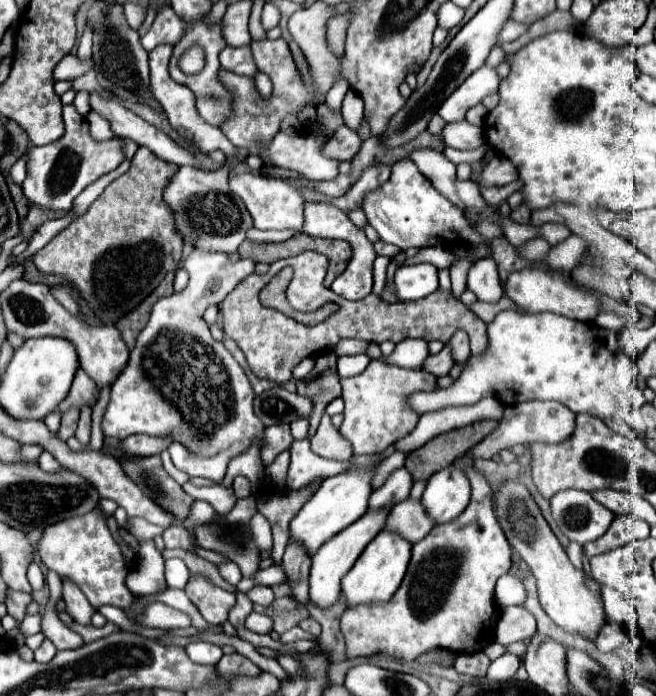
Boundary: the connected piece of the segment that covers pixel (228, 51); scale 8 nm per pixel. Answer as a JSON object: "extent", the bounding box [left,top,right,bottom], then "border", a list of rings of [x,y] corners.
{"extent":[219,46,259,78],"border":[[[227,46],[227,48],[221,50],[219,60],[221,60],[221,66],[225,70],[231,70],[231,72],[241,74],[241,76],[253,78],[259,72],[257,66],[255,66],[255,60],[253,60],[253,54],[251,54],[249,46],[241,46],[241,48]]]}

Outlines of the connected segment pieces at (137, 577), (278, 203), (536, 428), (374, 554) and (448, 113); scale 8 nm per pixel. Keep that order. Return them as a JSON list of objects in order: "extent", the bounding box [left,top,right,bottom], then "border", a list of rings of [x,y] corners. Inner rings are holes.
[{"extent":[127,540,165,596],"border":[[[141,540],[139,542],[139,566],[129,572],[127,576],[127,588],[135,596],[147,596],[157,594],[165,590],[165,564],[161,552],[155,548],[153,540]]]},{"extent":[229,172,303,232],"border":[[[243,172],[243,174],[231,174],[229,176],[231,190],[239,194],[251,212],[251,218],[255,222],[255,228],[259,230],[295,230],[299,232],[303,228],[303,194],[289,182],[279,178],[265,178],[259,174]]]},{"extent":[471,400,575,458],"border":[[[539,400],[521,402],[521,404],[505,406],[505,414],[499,428],[493,434],[489,434],[483,442],[479,442],[471,450],[471,454],[473,458],[493,458],[501,450],[507,450],[515,444],[531,444],[531,442],[559,444],[571,438],[573,432],[575,432],[575,414],[567,410],[567,406],[563,406],[561,402],[539,402]]]},{"extent":[341,530,411,606],"border":[[[381,530],[363,550],[363,554],[357,558],[355,566],[345,574],[341,580],[341,590],[347,596],[347,606],[357,606],[357,604],[375,604],[375,602],[387,602],[395,590],[399,588],[407,564],[411,560],[411,542],[407,542],[401,534]]]},{"extent":[437,66,499,122],"border":[[[481,66],[473,72],[437,110],[437,114],[447,122],[459,122],[465,118],[465,112],[479,104],[483,96],[495,92],[499,86],[499,76],[495,68]]]}]

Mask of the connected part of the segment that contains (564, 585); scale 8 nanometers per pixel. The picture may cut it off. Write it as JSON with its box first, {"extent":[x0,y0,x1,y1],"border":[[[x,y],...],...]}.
{"extent":[495,480,607,640],"border":[[[517,480],[505,482],[499,488],[499,492],[495,494],[495,506],[497,506],[497,520],[503,528],[509,544],[527,562],[527,566],[531,568],[531,572],[537,580],[539,602],[543,606],[543,610],[549,614],[549,618],[557,626],[561,626],[565,632],[583,636],[587,640],[597,638],[601,628],[607,624],[603,600],[597,592],[587,588],[583,570],[577,570],[571,564],[571,560],[567,558],[557,536],[551,532],[549,524],[543,520],[541,510],[533,502],[529,490]]]}

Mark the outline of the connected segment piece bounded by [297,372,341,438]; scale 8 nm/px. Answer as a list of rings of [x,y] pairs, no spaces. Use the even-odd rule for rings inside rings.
[[[325,372],[313,382],[297,382],[297,392],[305,398],[311,398],[313,402],[313,412],[311,412],[311,426],[309,426],[309,438],[317,432],[317,426],[321,422],[321,416],[325,412],[325,406],[341,396],[341,384],[339,384],[339,374],[335,372]]]

